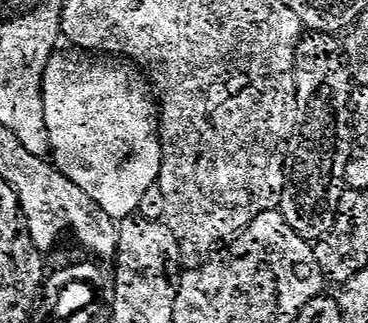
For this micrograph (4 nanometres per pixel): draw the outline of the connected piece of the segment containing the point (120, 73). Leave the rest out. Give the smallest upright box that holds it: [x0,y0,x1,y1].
[45,47,161,219]

